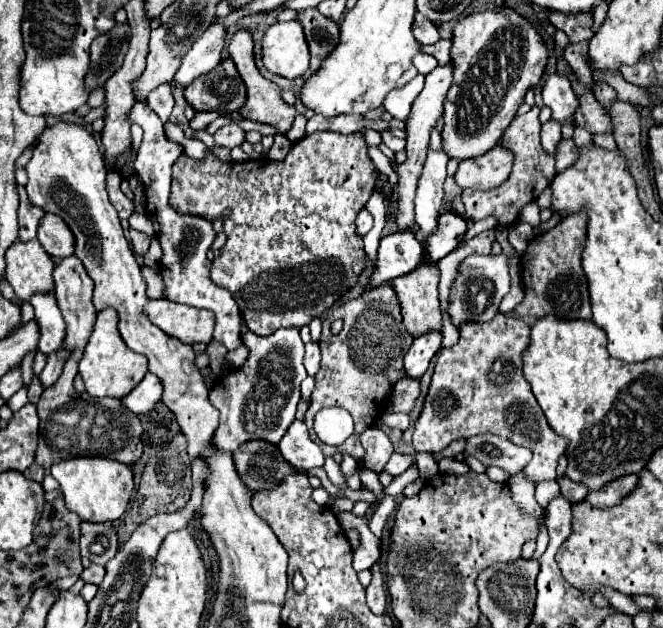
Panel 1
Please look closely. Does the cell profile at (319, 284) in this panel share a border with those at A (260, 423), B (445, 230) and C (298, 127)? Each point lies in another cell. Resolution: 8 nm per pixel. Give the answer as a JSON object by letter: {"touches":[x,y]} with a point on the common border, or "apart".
{"A":{"touches":[272,332]},"B":"apart","C":{"touches":[300,138]}}

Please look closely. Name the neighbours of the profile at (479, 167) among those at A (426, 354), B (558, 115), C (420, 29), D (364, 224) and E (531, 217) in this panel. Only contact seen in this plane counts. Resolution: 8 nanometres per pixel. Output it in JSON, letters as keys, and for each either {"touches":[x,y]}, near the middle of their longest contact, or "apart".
{"A":"apart","B":"apart","C":"apart","D":"apart","E":"apart"}

